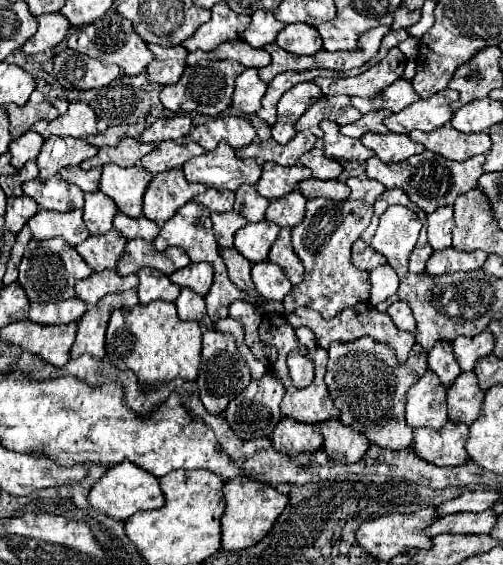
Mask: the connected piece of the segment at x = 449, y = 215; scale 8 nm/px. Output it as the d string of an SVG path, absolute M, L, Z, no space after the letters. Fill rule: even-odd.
M447 205L447 207L441 207L441 209L433 211L433 213L429 213L427 223L429 223L429 229L427 229L429 245L435 251L451 247L451 235L453 235L453 227L455 227L453 207Z

